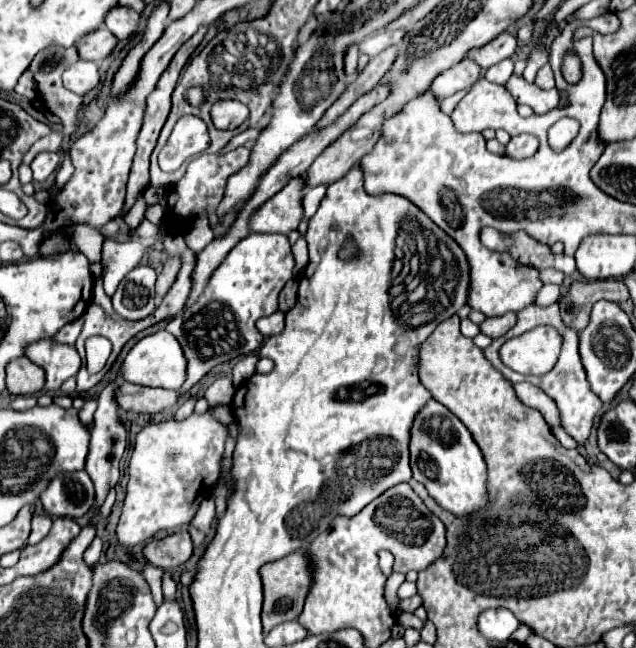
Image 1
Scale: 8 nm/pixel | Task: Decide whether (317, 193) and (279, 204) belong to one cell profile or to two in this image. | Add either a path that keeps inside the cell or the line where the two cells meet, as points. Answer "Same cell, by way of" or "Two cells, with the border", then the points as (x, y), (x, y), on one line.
Two cells, with the border (303, 219), (304, 210), (300, 201), (302, 201), (304, 187)

